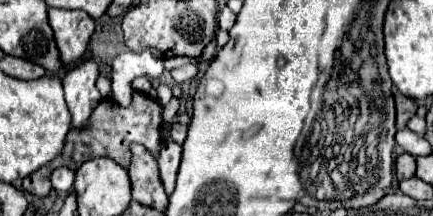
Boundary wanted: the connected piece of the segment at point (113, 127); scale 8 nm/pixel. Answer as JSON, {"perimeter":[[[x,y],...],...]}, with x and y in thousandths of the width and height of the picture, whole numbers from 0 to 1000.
{"perimeter":[[[307,431],[307,458],[293,495],[275,495],[261,458],[238,458],[215,542],[210,542],[210,597],[192,597],[192,616],[173,616],[159,606],[150,681],[141,699],[141,718],[132,718],[122,745],[113,745],[109,764],[99,764],[95,782],[85,782],[81,801],[72,801],[67,819],[53,829],[53,875],[81,912],[104,912],[118,884],[118,847],[113,819],[127,782],[136,773],[159,773],[164,792],[178,792],[196,745],[219,736],[219,727],[256,727],[261,745],[270,745],[279,773],[298,782],[303,755],[303,671],[307,662],[326,662],[339,681],[339,699],[349,699],[353,727],[367,727],[367,699],[376,681],[376,634],[372,634],[372,588],[376,588],[376,495],[339,440],[339,431]]]}

